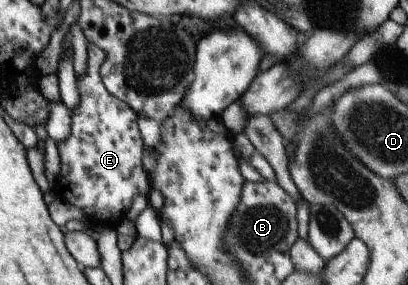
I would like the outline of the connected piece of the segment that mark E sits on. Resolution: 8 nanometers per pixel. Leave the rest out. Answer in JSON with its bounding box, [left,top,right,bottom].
[54,44,152,224]

